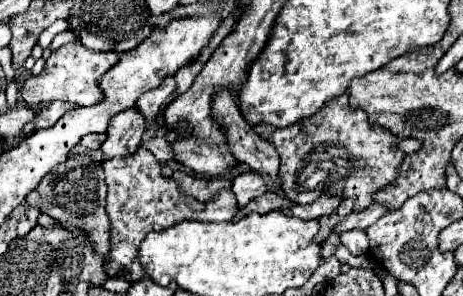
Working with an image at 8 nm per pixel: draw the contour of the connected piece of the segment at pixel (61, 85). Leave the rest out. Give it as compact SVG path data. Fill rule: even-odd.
M71 41L51 53L41 75L27 79L27 83L21 89L21 97L27 105L33 105L33 107L39 103L51 103L51 101L67 101L77 107L95 105L103 99L103 93L101 93L97 81L117 61L119 61L119 55L113 51L99 53L99 51L91 51L91 49L83 47L79 41Z

